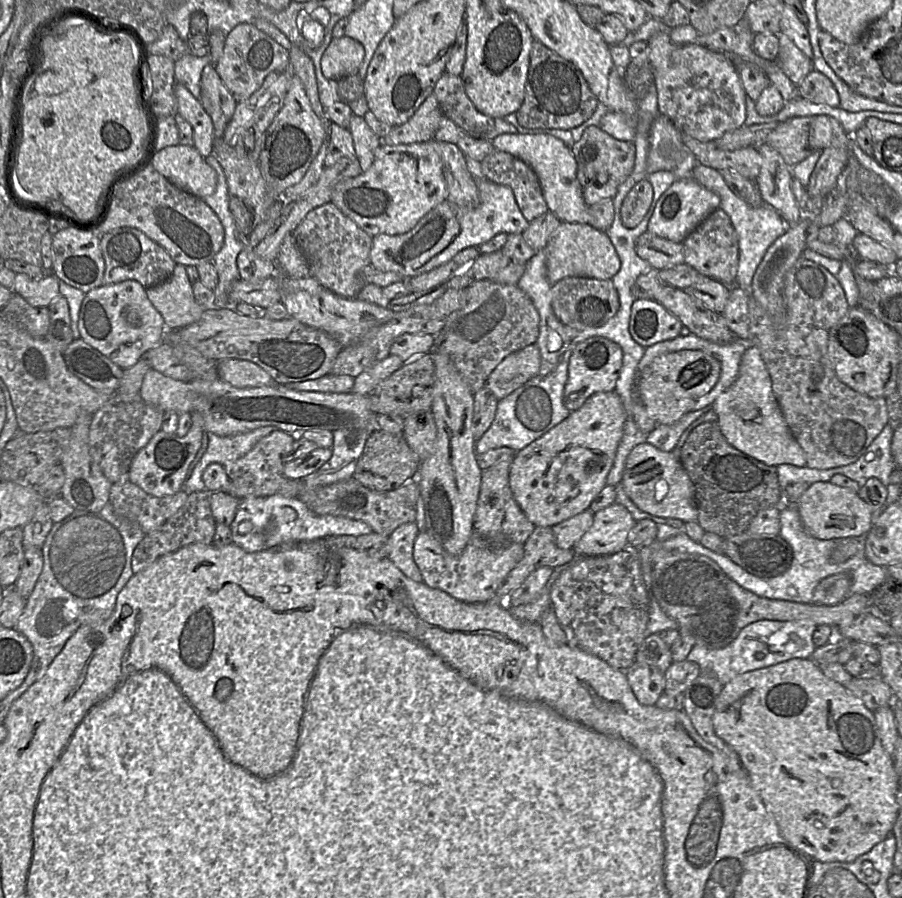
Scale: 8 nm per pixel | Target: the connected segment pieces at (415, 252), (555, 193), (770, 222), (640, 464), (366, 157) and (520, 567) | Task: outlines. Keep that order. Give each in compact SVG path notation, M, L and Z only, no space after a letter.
M466 157L466 165L478 190L479 205L475 208L462 207L445 199L408 232L373 237L371 266L383 272L398 273L403 279L410 279L443 265L465 248L478 247L497 234L522 234L526 230L530 222L521 213L512 189L485 178L479 161Z
M499 134L491 141L495 150L507 152L526 162L536 173L548 210L562 222L592 225L590 210L577 180L577 163L570 147L562 140L546 134Z
M696 165L692 172L692 177L705 188L713 191L720 197L720 207L725 211L737 233L739 242L739 263L735 285L749 293L753 276L761 263L768 248L789 228L789 224L782 216L770 205L763 203L759 207L753 207L744 200L736 196L726 185L721 173L718 170Z
M642 443L632 449L626 459L620 486L631 501L643 512L654 516L696 522L698 512L694 485L679 458L651 444Z
M352 114L348 129L353 138L354 151L361 171L365 172L373 162L375 151L381 144L381 138L372 131L364 117L357 115Z
M536 527L534 532L528 537L528 539L524 543L524 555L522 559L519 561L516 567L513 570L511 570L502 586L496 592L494 599L490 601L502 603L506 597L508 597L515 589L517 589L520 586L520 584L530 575L531 572L537 570L538 568L545 566L555 568L557 566L567 564L573 561L574 559L575 553L572 548L561 549L556 545L552 527Z

